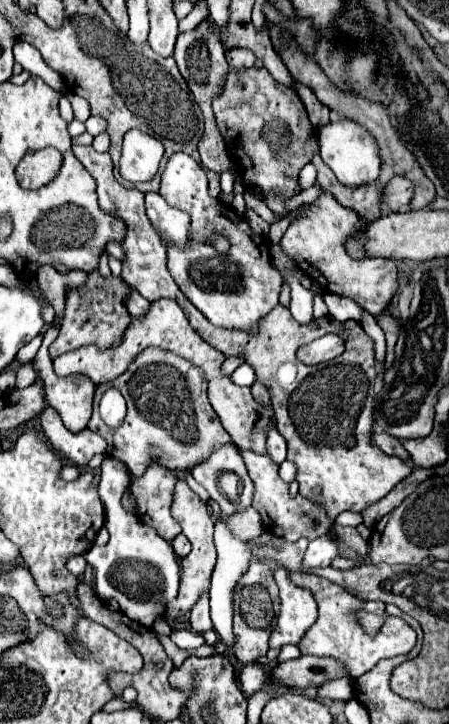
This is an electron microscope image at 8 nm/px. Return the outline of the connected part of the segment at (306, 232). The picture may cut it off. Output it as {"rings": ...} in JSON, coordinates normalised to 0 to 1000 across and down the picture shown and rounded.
{"rings":[[[713,261],[713,269],[699,280],[673,283],[673,297],[650,302],[624,341],[628,347],[659,360],[664,372],[699,385],[717,396],[717,383],[726,388],[726,402],[762,410],[784,410],[829,435],[846,435],[873,407],[886,399],[886,372],[873,358],[780,358],[766,333],[780,322],[793,322],[802,314],[802,302],[784,289],[757,283],[735,267]]]}

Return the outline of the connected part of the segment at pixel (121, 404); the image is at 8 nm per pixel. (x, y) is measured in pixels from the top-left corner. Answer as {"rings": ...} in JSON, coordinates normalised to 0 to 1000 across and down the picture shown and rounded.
{"rings":[[[247,535],[227,547],[223,570],[232,583],[247,591],[272,587],[272,581],[281,576],[281,554],[258,535]]]}

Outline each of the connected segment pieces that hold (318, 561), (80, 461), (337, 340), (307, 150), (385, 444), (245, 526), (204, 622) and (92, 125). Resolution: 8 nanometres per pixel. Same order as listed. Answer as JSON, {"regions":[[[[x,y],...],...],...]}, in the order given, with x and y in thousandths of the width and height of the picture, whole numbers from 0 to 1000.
{"regions":[[[[731,736],[726,742],[704,742],[682,758],[677,783],[731,783],[753,767],[753,747],[739,736]]],[[[102,562],[89,570],[89,587],[98,595],[98,604],[111,609],[120,623],[129,623],[143,634],[165,640],[169,645],[192,645],[196,637],[214,626],[236,626],[236,609],[214,598],[200,598],[196,593],[178,598],[147,595],[138,579],[129,570],[120,570],[116,562]]],[[[735,460],[713,468],[699,468],[686,477],[673,477],[664,482],[664,496],[677,504],[708,504],[717,499],[739,499],[744,493],[762,490],[762,485],[766,485],[766,468]]],[[[552,95],[543,101],[512,98],[494,131],[472,142],[486,175],[508,198],[508,206],[526,217],[552,214],[561,220],[561,247],[557,256],[579,258],[584,264],[624,261],[628,269],[606,269],[592,275],[592,283],[624,294],[633,291],[633,275],[668,267],[664,239],[690,225],[695,211],[708,209],[708,198],[690,189],[690,167],[682,151],[664,131],[610,112],[592,95]]],[[[833,598],[833,615],[842,615],[860,628],[891,631],[895,637],[913,637],[913,626],[895,617],[895,612],[882,604],[869,604],[864,598]]],[[[548,700],[539,706],[517,709],[508,714],[508,731],[535,747],[557,747],[557,744],[570,744],[579,736],[588,736],[579,711],[561,700]]],[[[463,816],[445,822],[437,836],[423,844],[423,863],[437,874],[454,874],[472,869],[472,855],[468,855],[468,836],[463,836]]],[[[205,159],[196,167],[192,167],[192,178],[196,178],[196,184],[200,186],[223,186],[223,184],[232,184],[236,181],[236,164],[227,164],[227,162],[214,162],[214,159]]]]}

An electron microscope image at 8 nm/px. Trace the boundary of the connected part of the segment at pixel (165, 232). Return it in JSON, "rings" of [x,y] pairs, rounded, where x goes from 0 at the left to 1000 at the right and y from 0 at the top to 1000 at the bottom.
{"rings":[[[325,267],[325,297],[370,338],[414,341],[423,330],[423,297],[414,291],[379,286],[352,267]]]}

